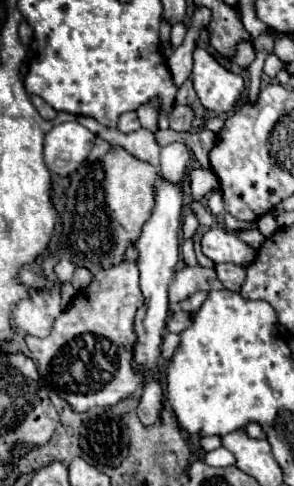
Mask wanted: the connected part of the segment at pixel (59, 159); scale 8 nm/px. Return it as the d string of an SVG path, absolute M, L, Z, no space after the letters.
M78 121L54 125L44 137L44 161L52 173L70 175L88 157L94 145L94 133Z

